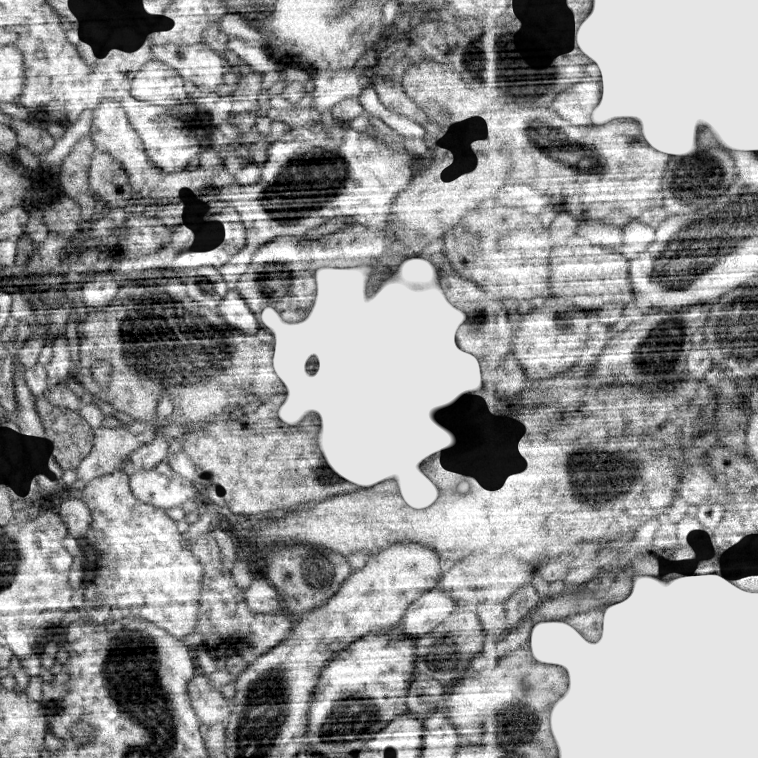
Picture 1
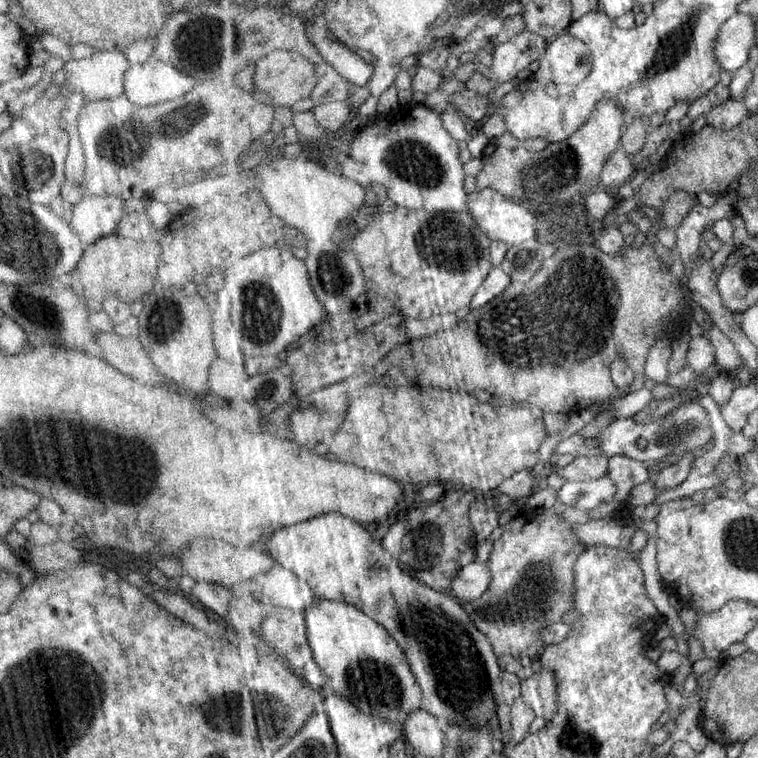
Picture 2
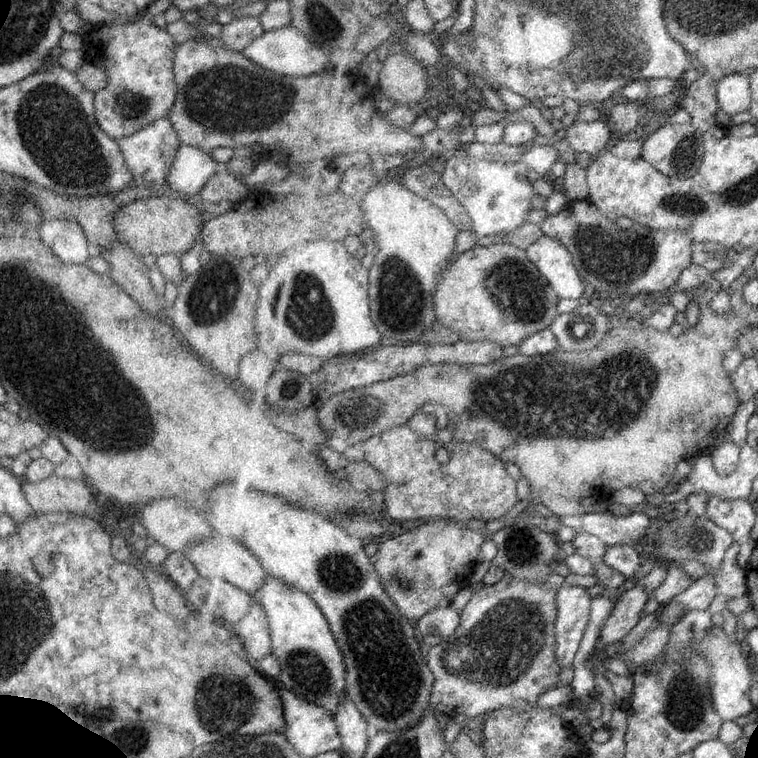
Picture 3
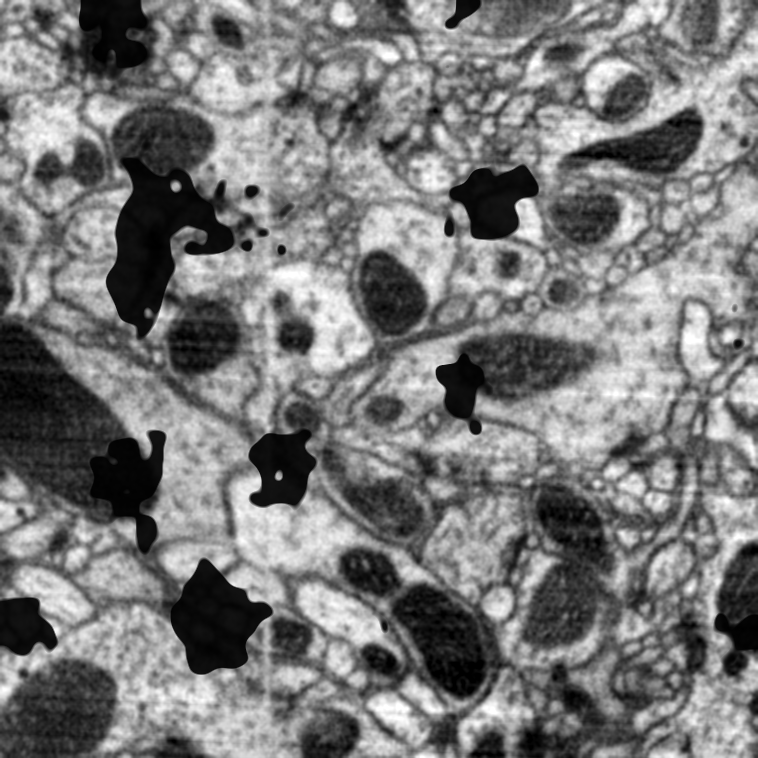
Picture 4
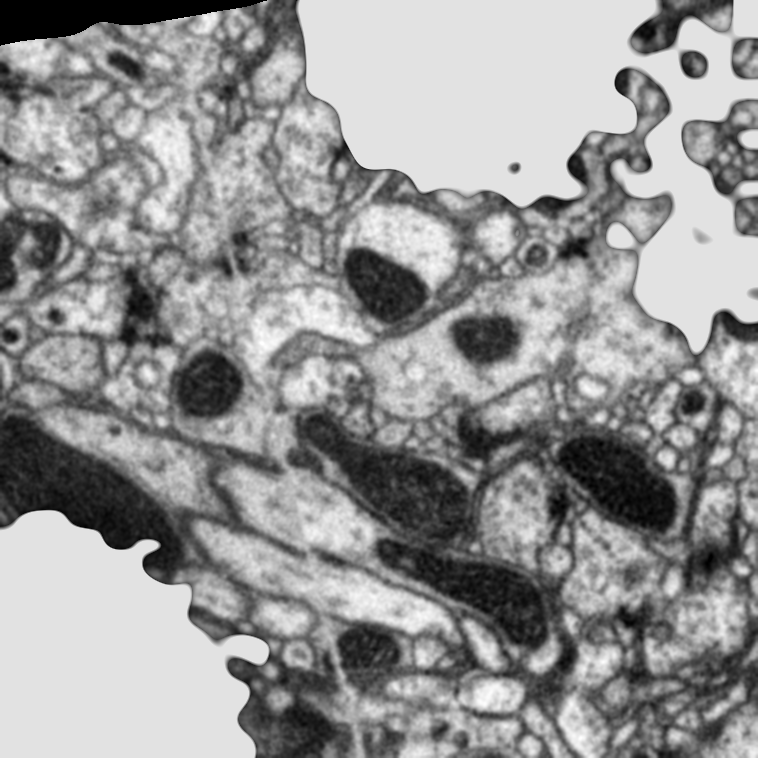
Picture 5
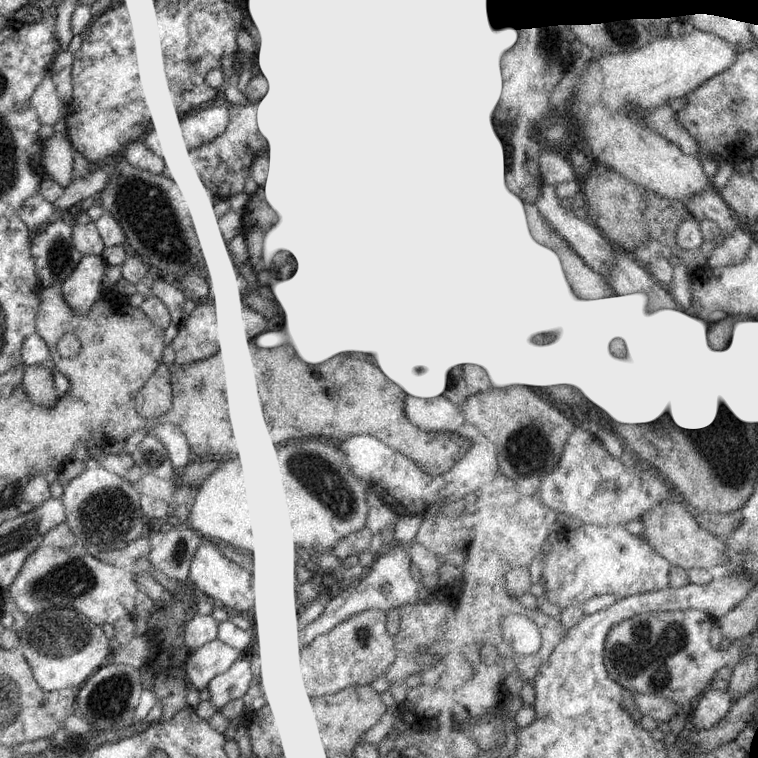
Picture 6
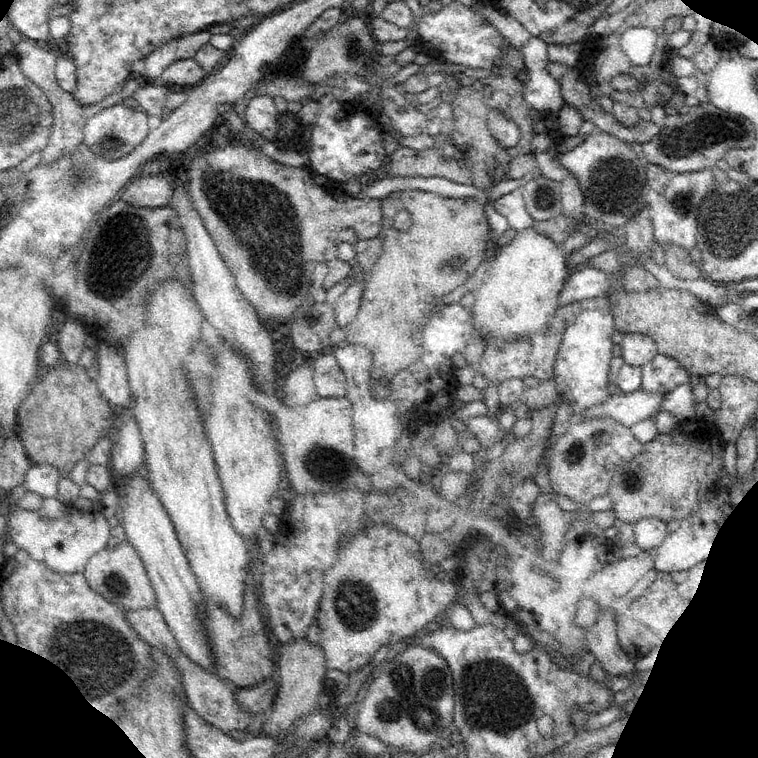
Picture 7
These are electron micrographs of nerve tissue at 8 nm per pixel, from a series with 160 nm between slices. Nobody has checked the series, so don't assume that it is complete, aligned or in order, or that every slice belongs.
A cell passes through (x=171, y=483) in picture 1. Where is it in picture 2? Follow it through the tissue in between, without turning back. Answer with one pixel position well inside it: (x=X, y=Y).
(x=594, y=468)

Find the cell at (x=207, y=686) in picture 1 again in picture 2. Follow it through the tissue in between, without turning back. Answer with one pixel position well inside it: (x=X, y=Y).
(x=541, y=689)

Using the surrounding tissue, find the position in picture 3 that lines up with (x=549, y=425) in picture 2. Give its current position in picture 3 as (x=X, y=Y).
(x=555, y=492)

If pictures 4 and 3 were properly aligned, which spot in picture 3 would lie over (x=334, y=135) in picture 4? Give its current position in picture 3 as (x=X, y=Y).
(x=394, y=131)

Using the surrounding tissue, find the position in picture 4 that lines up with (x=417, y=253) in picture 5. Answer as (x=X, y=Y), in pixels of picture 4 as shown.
(x=447, y=266)

